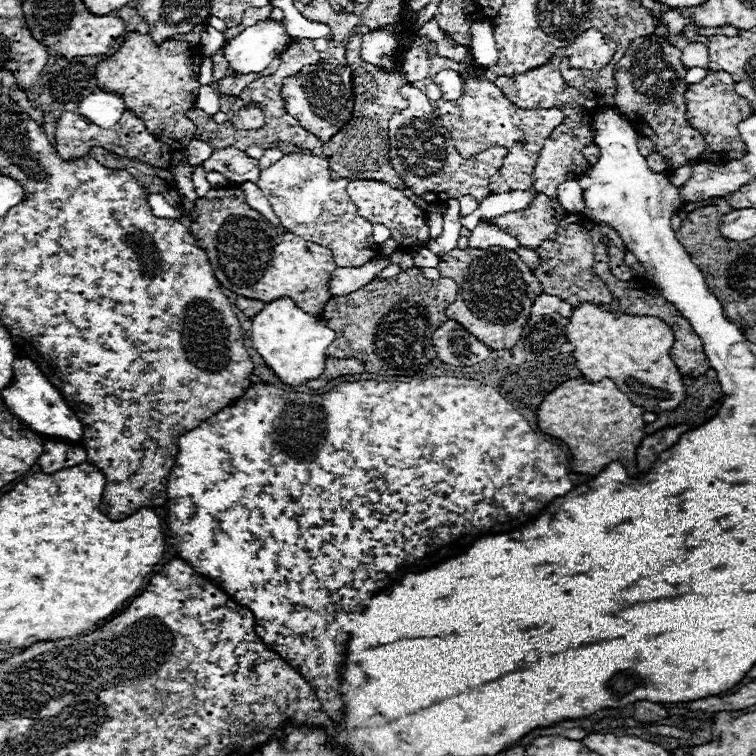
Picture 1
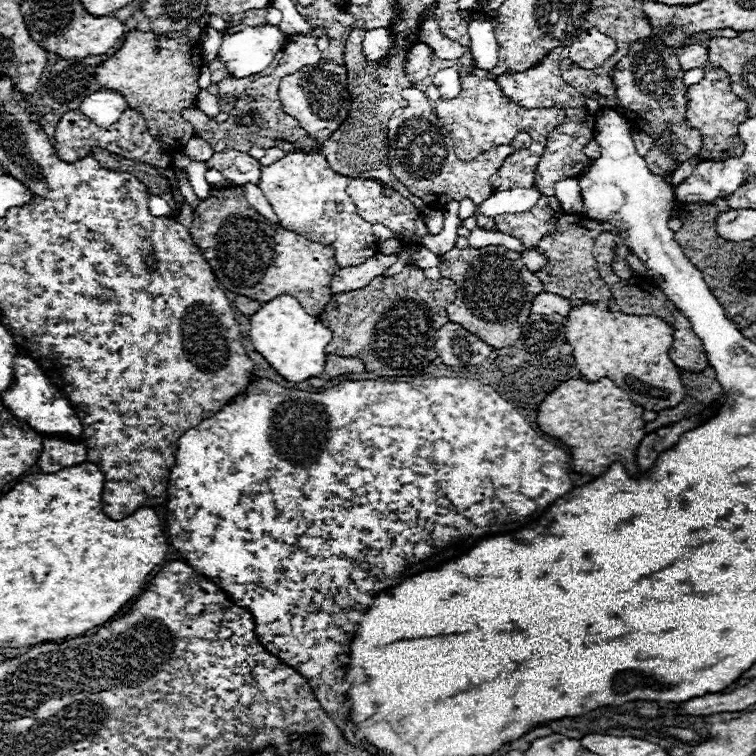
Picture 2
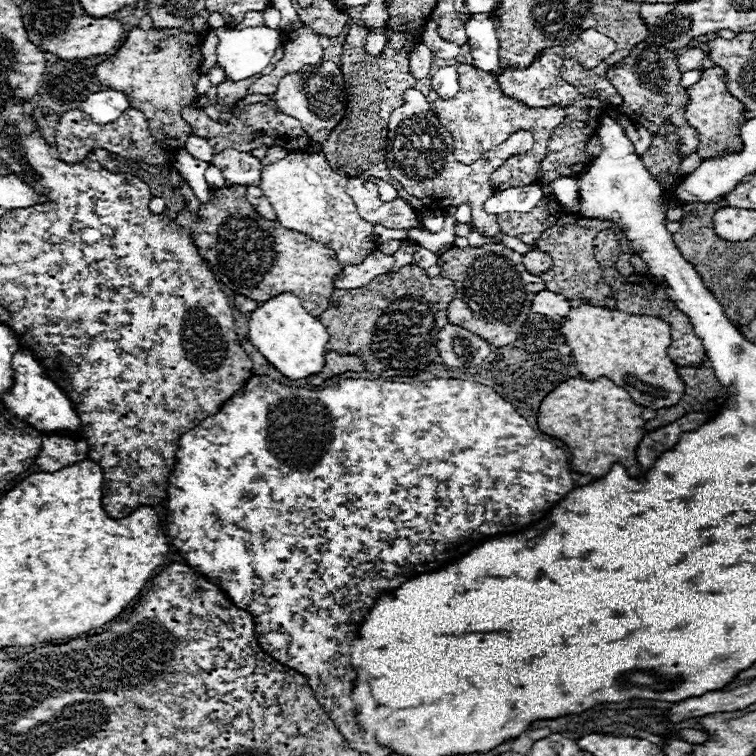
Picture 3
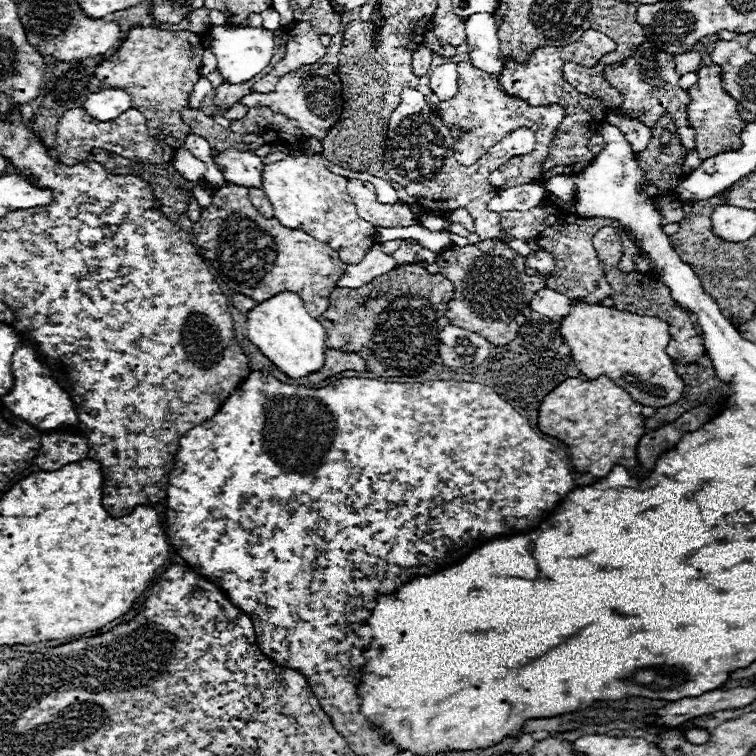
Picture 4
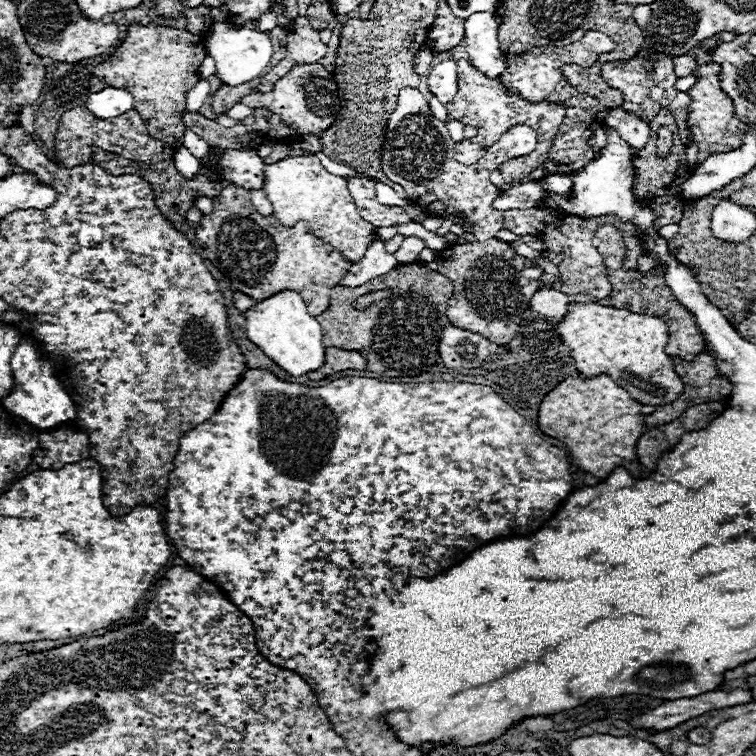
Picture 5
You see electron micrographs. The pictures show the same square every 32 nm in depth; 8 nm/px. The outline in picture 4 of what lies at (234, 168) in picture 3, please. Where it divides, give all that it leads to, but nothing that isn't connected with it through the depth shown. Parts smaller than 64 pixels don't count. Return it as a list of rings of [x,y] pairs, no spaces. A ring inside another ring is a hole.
[[[228,148],[216,154],[214,162],[222,170],[228,184],[260,188],[264,164],[258,156],[254,156],[254,152],[240,152],[240,150]]]

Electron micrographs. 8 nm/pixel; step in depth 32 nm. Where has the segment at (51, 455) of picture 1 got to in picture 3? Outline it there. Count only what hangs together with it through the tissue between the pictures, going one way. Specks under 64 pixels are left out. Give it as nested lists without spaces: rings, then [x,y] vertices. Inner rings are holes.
[[[44,434],[36,464],[42,472],[56,472],[64,466],[82,462],[86,458],[88,444],[84,442],[84,438],[70,434]]]

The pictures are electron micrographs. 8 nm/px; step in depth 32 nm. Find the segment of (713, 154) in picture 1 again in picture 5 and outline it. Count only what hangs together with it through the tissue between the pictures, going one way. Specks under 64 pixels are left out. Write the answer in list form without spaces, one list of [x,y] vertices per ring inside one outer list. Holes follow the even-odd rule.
[[[716,62],[702,64],[694,74],[696,74],[696,84],[688,90],[692,102],[688,106],[688,128],[692,130],[692,138],[698,144],[697,167],[710,156],[718,152],[728,152],[728,150],[738,150],[742,146],[742,134],[748,130],[748,126],[738,120],[734,112],[734,102],[732,98],[720,88],[720,66]]]

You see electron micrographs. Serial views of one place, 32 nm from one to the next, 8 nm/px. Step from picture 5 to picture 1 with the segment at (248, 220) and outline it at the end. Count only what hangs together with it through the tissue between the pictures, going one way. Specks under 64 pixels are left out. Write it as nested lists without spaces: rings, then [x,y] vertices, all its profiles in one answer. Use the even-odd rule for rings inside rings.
[[[212,188],[208,196],[198,198],[190,210],[190,230],[208,252],[220,284],[234,294],[262,302],[290,298],[314,316],[318,316],[330,300],[328,282],[330,274],[338,268],[332,250],[294,234],[282,234],[246,204],[240,188]]]

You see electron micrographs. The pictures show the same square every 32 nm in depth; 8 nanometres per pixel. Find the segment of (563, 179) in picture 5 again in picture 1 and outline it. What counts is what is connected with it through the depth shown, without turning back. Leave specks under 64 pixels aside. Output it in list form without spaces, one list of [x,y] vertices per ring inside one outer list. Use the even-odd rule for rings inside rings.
[[[576,180],[558,186],[558,200],[568,212],[582,212],[582,190]]]

